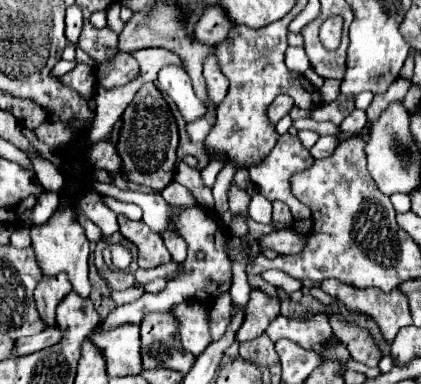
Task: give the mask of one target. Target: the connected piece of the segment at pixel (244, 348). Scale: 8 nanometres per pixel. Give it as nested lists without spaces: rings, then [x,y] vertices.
[[[262,334],[262,336],[254,338],[254,340],[242,342],[240,344],[240,356],[246,358],[248,362],[264,366],[264,368],[270,368],[272,364],[278,362],[278,354],[274,350],[274,342],[268,340],[266,334]]]

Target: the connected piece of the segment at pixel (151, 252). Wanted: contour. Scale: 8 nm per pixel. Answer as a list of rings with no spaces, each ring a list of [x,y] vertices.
[[[118,216],[118,224],[120,234],[138,248],[136,262],[140,268],[155,268],[171,261],[160,234],[152,232],[142,220],[133,221],[126,216]]]

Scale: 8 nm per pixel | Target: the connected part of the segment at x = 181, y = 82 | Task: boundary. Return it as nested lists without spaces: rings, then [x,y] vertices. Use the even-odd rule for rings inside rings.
[[[168,64],[158,72],[158,88],[168,94],[180,108],[186,122],[192,122],[206,114],[206,106],[196,98],[190,76],[184,68]]]

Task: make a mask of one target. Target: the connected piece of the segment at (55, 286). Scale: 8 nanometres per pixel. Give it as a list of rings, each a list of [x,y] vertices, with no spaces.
[[[56,274],[56,276],[42,276],[40,284],[36,286],[36,292],[34,292],[34,300],[36,300],[36,306],[40,310],[40,316],[44,318],[46,324],[54,324],[56,320],[56,306],[58,302],[68,294],[68,290],[72,290],[72,284],[68,280],[68,276],[62,274]]]

